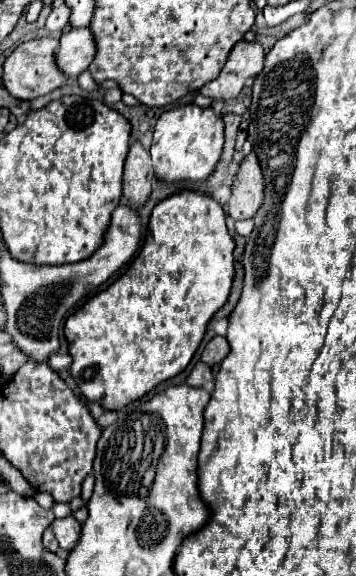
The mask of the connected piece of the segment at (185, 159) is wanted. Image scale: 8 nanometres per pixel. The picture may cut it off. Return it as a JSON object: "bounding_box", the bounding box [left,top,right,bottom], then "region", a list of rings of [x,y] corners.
{"bounding_box":[151,104,223,182],"region":[[[197,104],[179,106],[159,116],[153,132],[151,158],[157,180],[175,182],[203,182],[215,170],[223,148],[223,120],[211,108],[199,108]]]}

